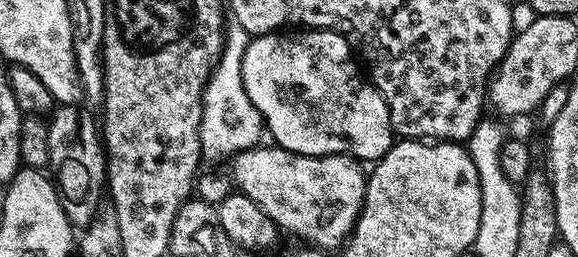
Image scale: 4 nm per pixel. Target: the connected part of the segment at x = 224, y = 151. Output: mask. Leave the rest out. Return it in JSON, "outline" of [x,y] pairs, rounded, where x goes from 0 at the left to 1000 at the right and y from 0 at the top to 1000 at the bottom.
{"outline":[[[412,86],[394,89],[382,218],[355,327],[348,377],[348,595],[356,619],[396,623],[407,599],[434,580],[452,553],[452,440],[441,420],[441,405],[434,405],[434,374],[427,374],[420,342],[420,202],[433,144]]]}

